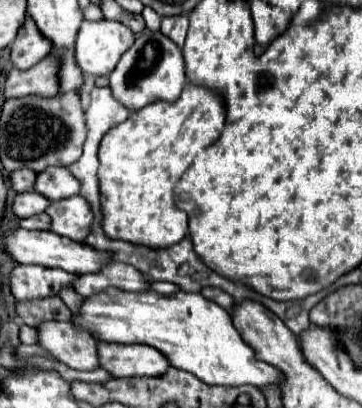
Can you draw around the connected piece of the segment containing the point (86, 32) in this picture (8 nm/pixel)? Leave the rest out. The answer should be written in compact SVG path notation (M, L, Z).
M107 18L99 22L83 20L75 46L77 66L85 74L109 76L111 68L115 68L121 54L133 42L135 34L125 24Z

